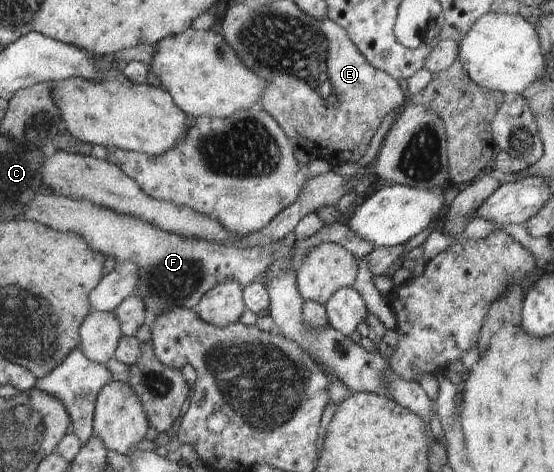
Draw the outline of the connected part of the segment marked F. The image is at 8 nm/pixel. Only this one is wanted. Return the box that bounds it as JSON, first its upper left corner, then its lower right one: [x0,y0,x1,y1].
[21,195,273,320]

